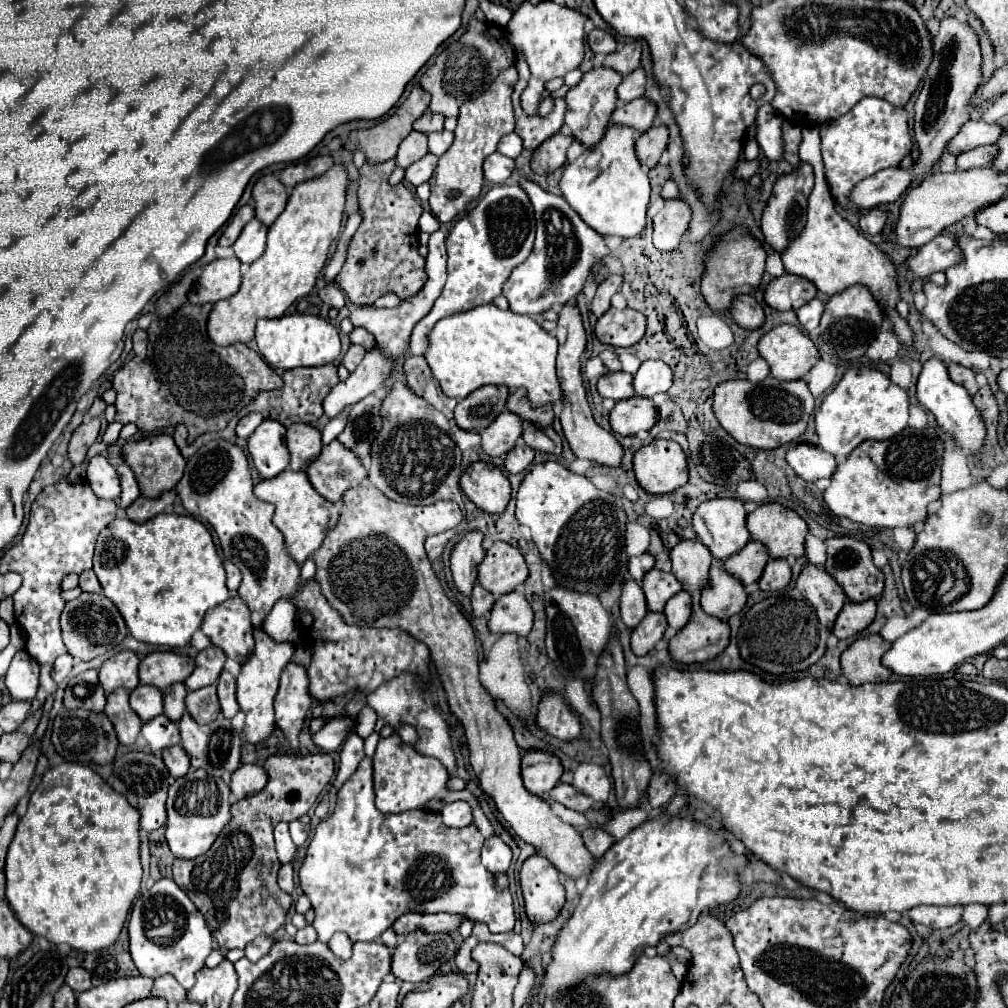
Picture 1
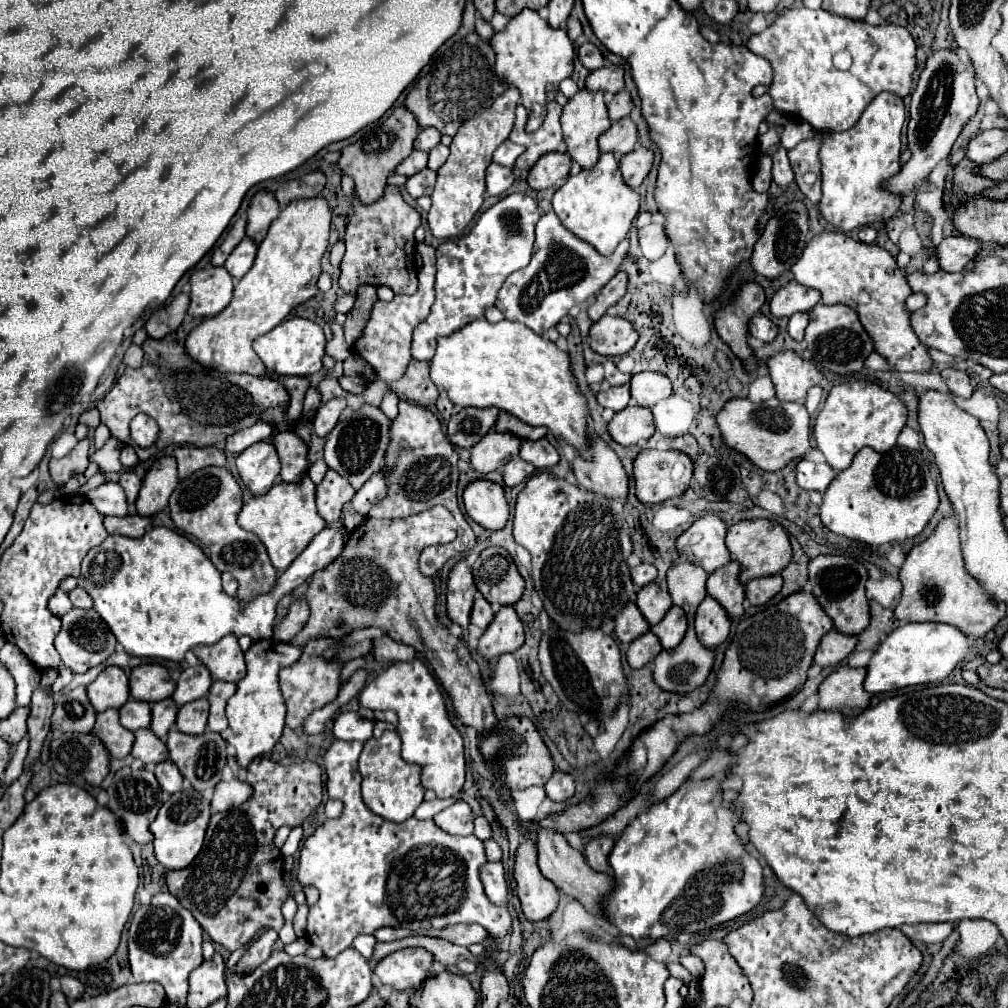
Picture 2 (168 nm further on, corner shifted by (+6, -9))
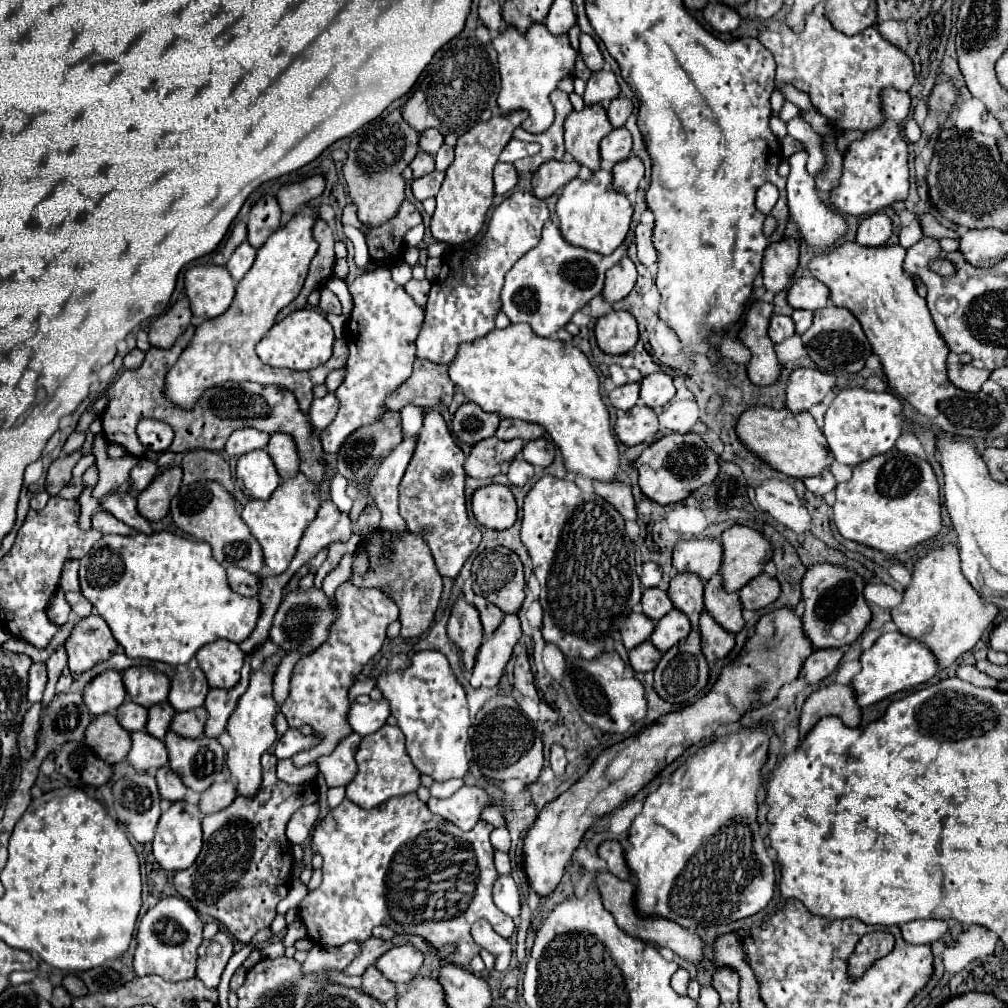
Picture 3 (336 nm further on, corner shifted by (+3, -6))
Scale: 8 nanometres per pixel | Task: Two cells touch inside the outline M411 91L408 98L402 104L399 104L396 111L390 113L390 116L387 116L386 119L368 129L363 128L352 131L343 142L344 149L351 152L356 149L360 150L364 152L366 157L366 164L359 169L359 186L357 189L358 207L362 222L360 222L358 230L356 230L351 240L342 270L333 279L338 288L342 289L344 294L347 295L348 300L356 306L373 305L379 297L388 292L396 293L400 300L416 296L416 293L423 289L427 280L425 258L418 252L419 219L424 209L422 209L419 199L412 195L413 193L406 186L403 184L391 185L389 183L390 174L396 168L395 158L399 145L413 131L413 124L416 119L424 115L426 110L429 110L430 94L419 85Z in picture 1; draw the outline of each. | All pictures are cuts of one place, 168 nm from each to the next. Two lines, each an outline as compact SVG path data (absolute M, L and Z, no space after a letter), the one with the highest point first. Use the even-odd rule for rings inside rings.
M419 85L411 91L408 98L402 104L399 104L396 111L390 113L390 116L387 116L386 119L368 129L363 128L349 133L350 135L343 142L343 148L351 152L354 152L356 149L364 152L367 165L378 165L395 159L399 145L413 131L413 124L416 122L416 119L424 115L426 110L429 110L430 94Z
M395 159L378 165L364 164L359 169L357 200L362 222L351 240L342 270L333 279L338 288L347 295L348 300L356 306L373 305L379 297L388 292L396 293L400 300L416 296L416 293L423 289L427 280L425 258L418 252L419 219L424 209L422 209L419 199L412 195L413 193L406 186L389 183L389 177L394 168L396 168Z

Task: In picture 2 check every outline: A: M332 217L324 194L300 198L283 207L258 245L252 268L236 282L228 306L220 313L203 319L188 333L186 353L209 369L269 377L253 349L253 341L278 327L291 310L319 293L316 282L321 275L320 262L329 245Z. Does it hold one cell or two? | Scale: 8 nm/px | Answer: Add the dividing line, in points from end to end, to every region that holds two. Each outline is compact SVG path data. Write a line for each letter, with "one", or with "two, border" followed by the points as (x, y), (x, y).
A: one

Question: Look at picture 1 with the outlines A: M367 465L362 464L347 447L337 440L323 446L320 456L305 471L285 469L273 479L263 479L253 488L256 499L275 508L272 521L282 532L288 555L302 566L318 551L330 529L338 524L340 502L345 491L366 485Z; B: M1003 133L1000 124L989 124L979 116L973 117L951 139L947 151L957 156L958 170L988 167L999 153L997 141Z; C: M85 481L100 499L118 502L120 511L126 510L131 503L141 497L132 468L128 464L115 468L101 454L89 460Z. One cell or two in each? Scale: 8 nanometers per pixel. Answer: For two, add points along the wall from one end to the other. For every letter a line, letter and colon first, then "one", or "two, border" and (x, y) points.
A: two, border (305, 471), (307, 479), (319, 494), (331, 502), (339, 504)
B: two, border (996, 144), (983, 144), (962, 152), (957, 156)
C: two, border (115, 468), (120, 483), (118, 501)

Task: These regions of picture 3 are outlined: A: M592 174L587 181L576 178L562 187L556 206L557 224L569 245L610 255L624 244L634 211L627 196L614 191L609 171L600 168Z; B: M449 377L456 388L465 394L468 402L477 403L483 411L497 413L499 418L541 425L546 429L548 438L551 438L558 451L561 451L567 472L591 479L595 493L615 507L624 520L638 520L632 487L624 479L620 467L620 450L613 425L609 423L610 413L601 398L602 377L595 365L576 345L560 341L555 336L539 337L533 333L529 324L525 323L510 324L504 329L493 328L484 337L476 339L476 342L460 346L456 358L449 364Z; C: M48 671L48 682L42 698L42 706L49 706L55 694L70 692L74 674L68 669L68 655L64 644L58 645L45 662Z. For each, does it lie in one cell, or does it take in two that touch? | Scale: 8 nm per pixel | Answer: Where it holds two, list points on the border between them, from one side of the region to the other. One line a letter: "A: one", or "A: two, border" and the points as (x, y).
A: one
B: two, border (623, 479), (608, 481), (594, 482)
C: two, border (67, 666), (58, 676), (55, 684), (56, 693)

